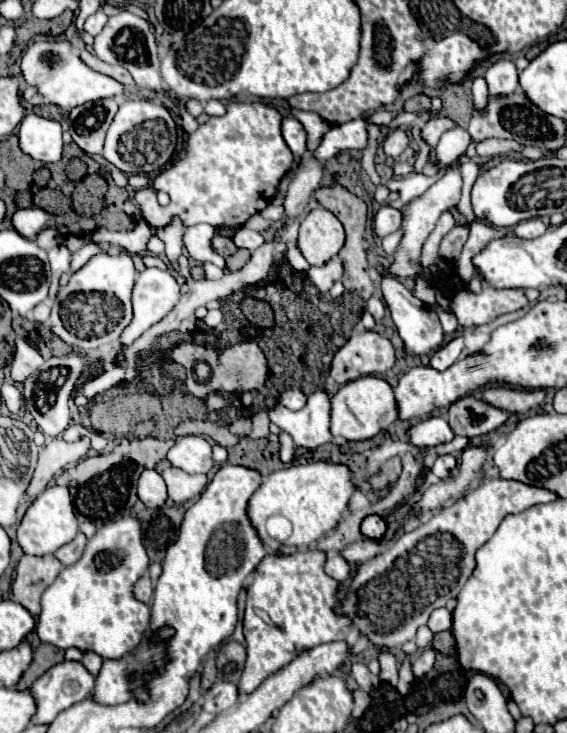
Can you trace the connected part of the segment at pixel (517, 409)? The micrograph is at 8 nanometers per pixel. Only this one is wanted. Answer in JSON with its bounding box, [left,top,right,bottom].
[481,387,545,415]

